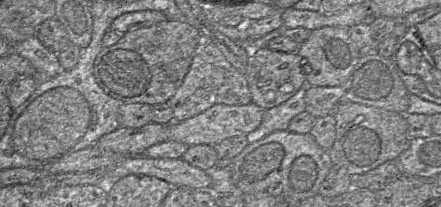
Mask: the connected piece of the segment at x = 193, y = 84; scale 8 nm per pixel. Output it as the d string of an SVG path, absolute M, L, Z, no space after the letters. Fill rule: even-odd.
M201 34L189 71L173 97L167 101L173 110L174 121L185 121L217 104L246 105L251 102L245 75L231 65L208 36Z

